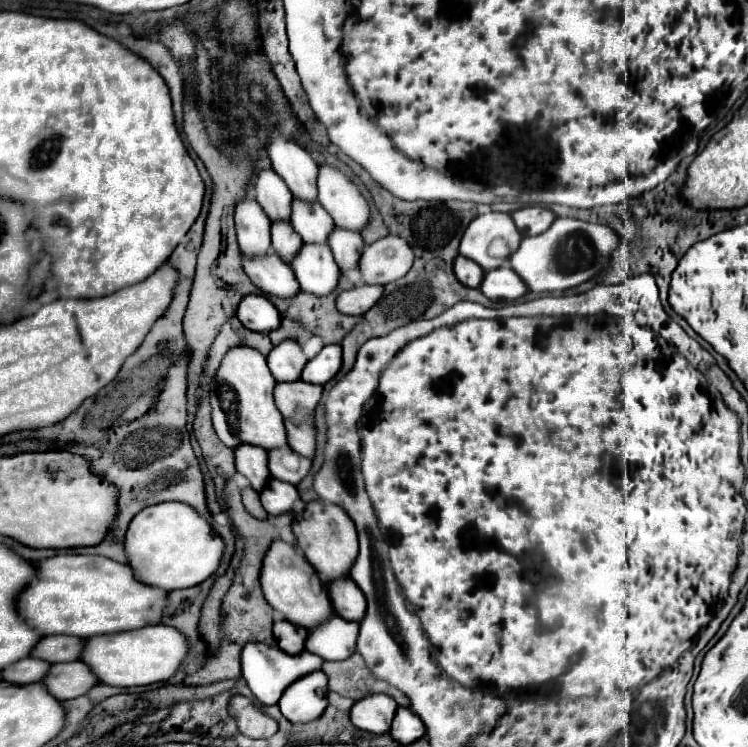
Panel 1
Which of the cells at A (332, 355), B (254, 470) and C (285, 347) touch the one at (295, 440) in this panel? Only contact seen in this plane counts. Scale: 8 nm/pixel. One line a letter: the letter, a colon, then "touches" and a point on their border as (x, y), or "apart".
A: touches (311, 382)
B: apart
C: touches (289, 381)

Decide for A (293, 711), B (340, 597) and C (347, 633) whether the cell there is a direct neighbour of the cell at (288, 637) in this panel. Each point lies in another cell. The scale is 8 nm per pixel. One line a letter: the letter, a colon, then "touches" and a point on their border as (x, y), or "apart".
A: apart
B: apart
C: touches (304, 639)

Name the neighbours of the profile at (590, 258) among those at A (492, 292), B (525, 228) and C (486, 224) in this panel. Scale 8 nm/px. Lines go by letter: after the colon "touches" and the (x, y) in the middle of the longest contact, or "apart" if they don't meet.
A: touches (518, 275)
B: touches (546, 229)
C: touches (512, 253)

